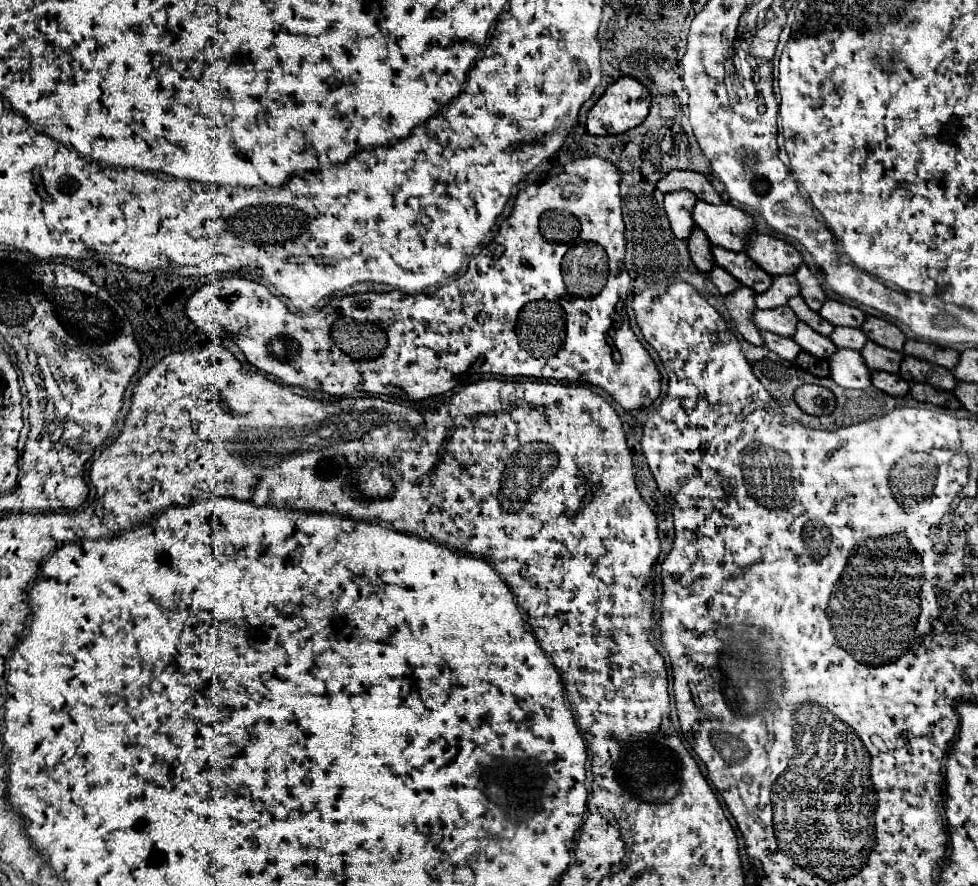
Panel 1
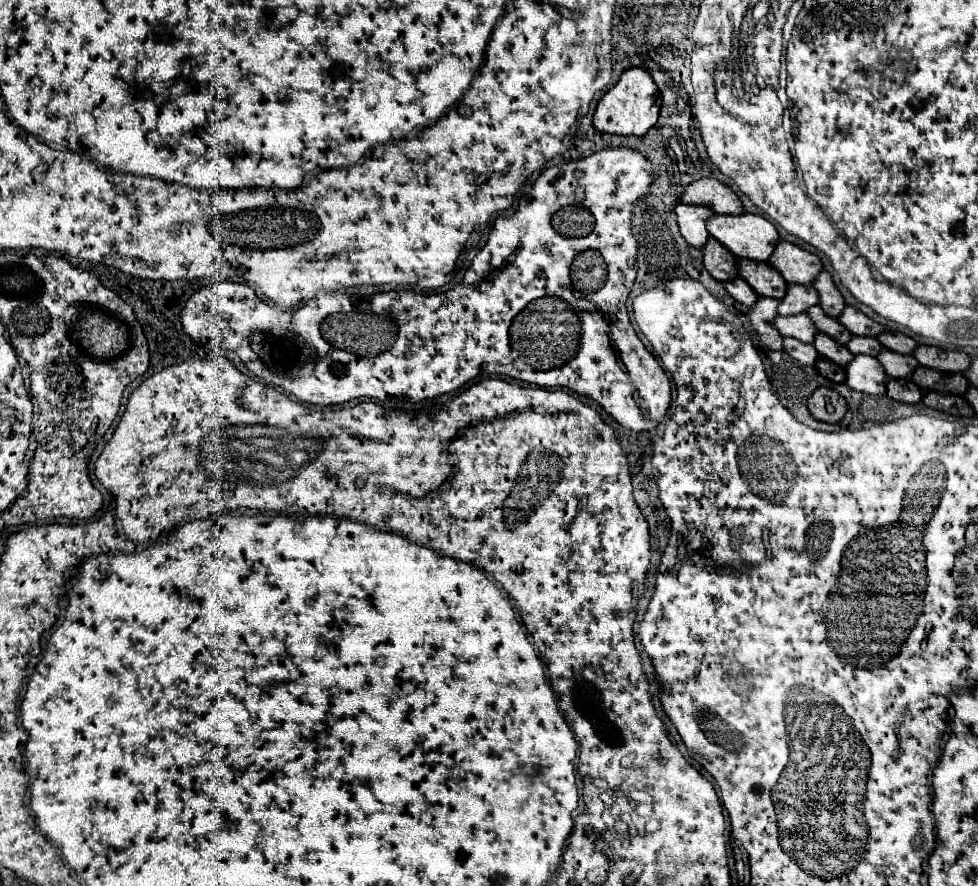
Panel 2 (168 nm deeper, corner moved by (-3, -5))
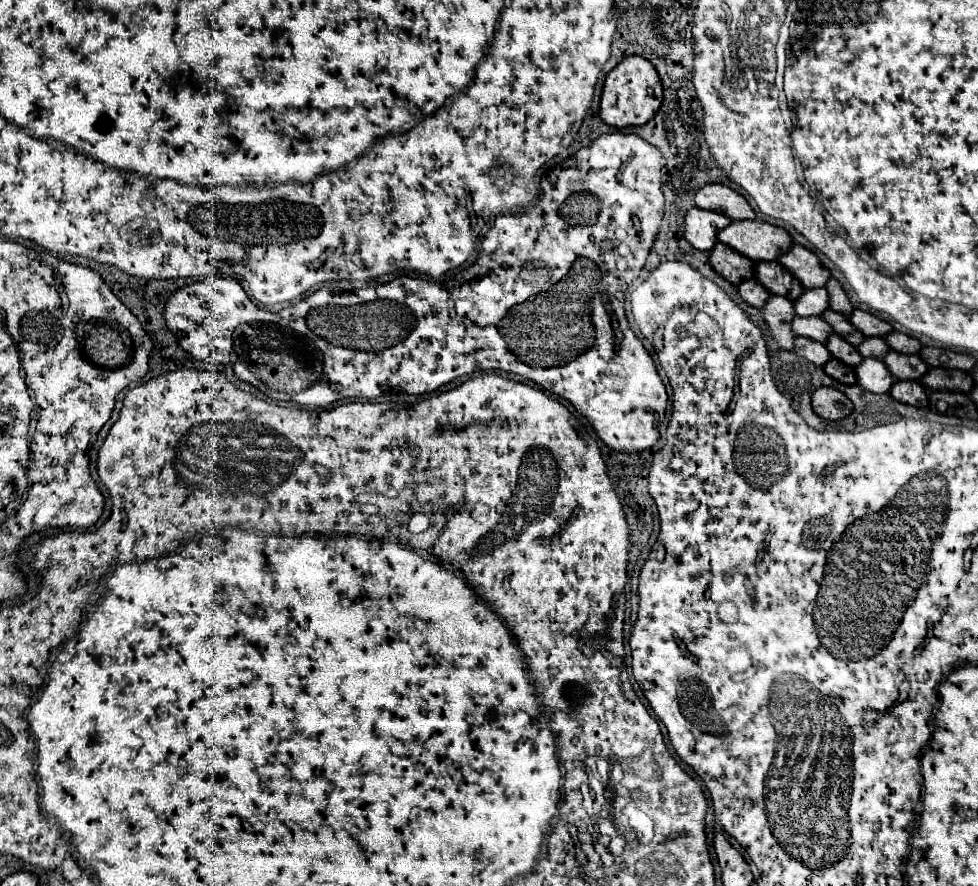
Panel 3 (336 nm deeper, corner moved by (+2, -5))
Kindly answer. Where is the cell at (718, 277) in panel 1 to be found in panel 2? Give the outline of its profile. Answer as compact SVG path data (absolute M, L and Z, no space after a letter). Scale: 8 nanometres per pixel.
M735 278L735 280L727 280L727 282L723 282L723 286L725 286L725 290L737 300L737 302L741 302L741 304L745 304L745 306L753 306L753 302L757 302L757 294L753 292L753 288L743 280L743 278Z

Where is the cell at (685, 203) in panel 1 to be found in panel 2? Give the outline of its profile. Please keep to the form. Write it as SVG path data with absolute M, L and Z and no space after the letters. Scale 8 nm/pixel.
M677 204L675 214L677 214L679 232L685 238L685 242L695 248L705 246L709 238L709 232L705 228L705 218L713 216L713 210L697 204Z

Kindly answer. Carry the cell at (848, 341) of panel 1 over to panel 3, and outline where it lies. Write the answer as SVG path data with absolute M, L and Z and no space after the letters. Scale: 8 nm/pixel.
M866 338L860 346L858 346L860 354L864 358L878 358L884 360L884 356L890 352L890 346L886 344L884 338Z

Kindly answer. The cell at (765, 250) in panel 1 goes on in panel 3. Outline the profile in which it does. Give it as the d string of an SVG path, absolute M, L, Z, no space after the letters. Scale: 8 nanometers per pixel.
M794 244L786 254L782 254L780 262L806 288L822 288L828 282L828 278L830 278L828 268L822 266L822 262L818 260L818 256L814 252L810 252L808 248L800 246L800 244Z

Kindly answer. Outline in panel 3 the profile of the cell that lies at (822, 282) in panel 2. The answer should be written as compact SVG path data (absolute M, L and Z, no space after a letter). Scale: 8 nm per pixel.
M830 278L828 284L826 284L826 290L828 290L828 294L830 294L830 308L836 310L836 312L842 312L844 316L852 316L854 306L852 306L852 302L848 300L848 296L846 296L844 288L840 286L840 282L834 280L834 278Z

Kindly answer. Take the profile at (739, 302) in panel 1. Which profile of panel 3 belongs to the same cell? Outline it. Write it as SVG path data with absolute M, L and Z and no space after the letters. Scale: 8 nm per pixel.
M772 296L768 304L764 306L764 320L772 330L772 336L784 350L794 348L796 334L792 332L792 320L794 320L794 302L784 296Z

